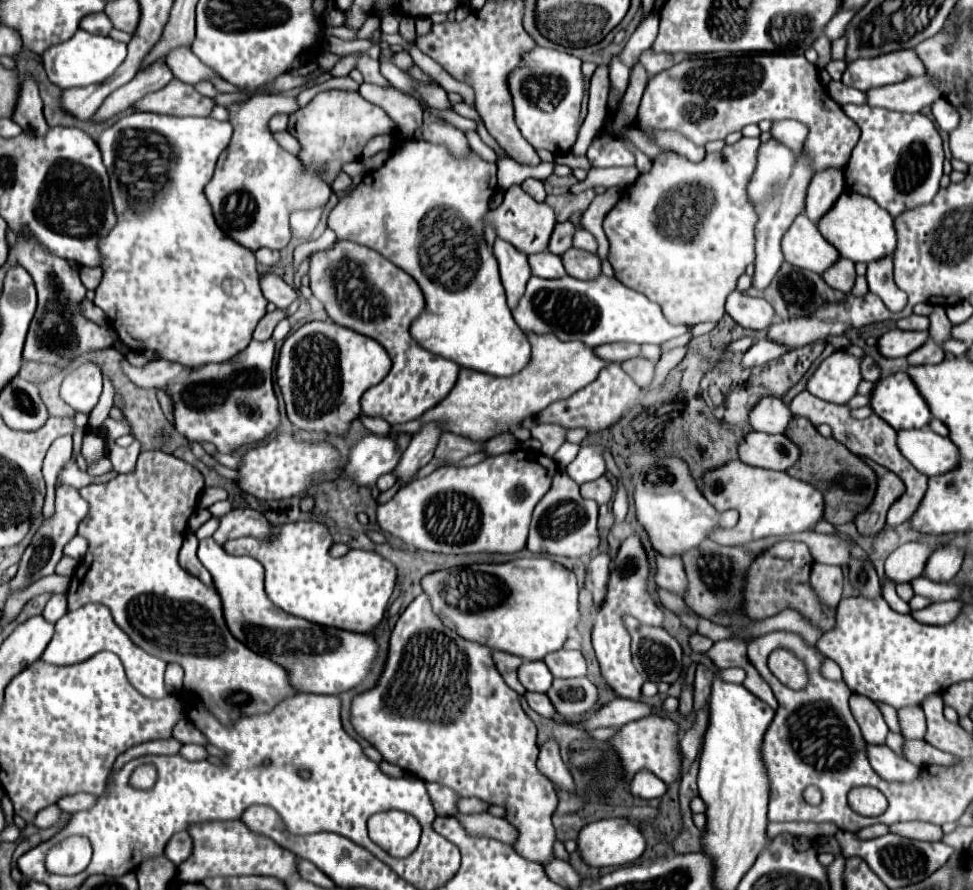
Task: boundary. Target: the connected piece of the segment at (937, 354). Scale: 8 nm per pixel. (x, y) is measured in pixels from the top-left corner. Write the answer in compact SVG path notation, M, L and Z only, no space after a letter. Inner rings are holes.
M929 341L929 343L921 345L921 349L913 351L907 357L907 361L909 361L909 365L937 365L943 361L943 357L945 357L945 353L943 353L941 345L937 345L935 341Z

